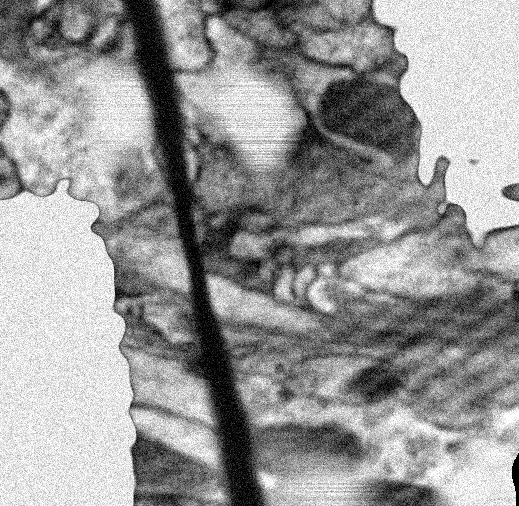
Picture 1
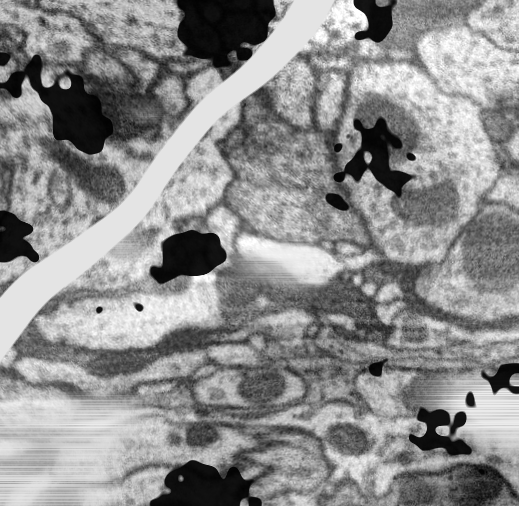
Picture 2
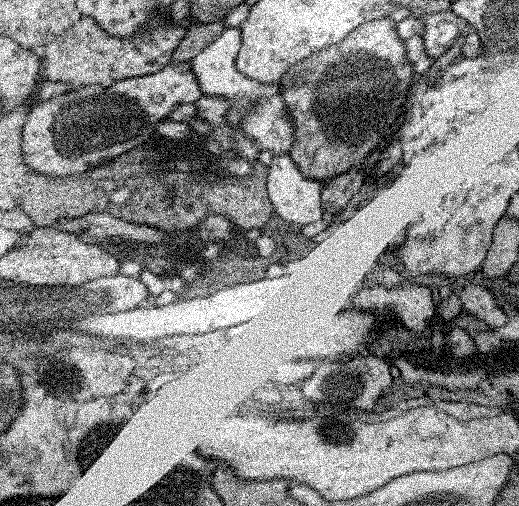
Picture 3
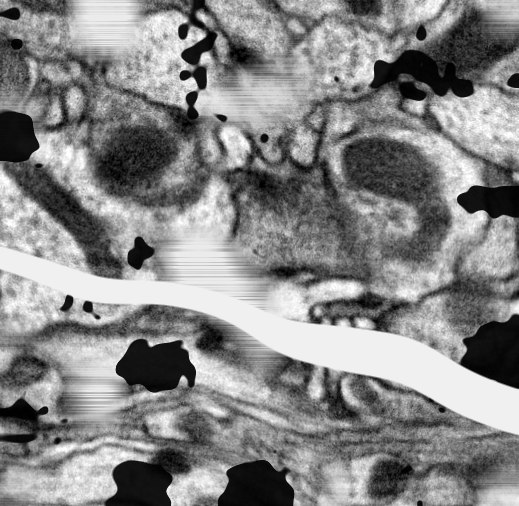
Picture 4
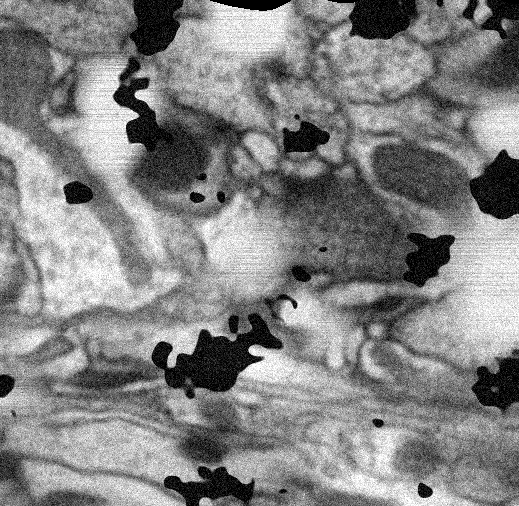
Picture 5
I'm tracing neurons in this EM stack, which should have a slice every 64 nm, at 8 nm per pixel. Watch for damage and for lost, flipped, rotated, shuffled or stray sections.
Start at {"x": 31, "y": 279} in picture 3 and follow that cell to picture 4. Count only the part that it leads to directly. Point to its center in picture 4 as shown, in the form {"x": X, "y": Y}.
{"x": 462, "y": 330}

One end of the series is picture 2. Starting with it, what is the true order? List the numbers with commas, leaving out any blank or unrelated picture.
2, 4, 5, 1, 3

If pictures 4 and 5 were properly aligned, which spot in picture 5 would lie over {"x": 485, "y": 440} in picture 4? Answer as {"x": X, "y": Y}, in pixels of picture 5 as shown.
{"x": 518, "y": 432}

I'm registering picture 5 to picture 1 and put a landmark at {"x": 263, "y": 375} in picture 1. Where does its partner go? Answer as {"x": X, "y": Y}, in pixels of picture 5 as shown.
{"x": 329, "y": 444}

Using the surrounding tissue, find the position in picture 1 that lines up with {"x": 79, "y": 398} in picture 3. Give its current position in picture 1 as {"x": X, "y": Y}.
{"x": 361, "y": 400}

